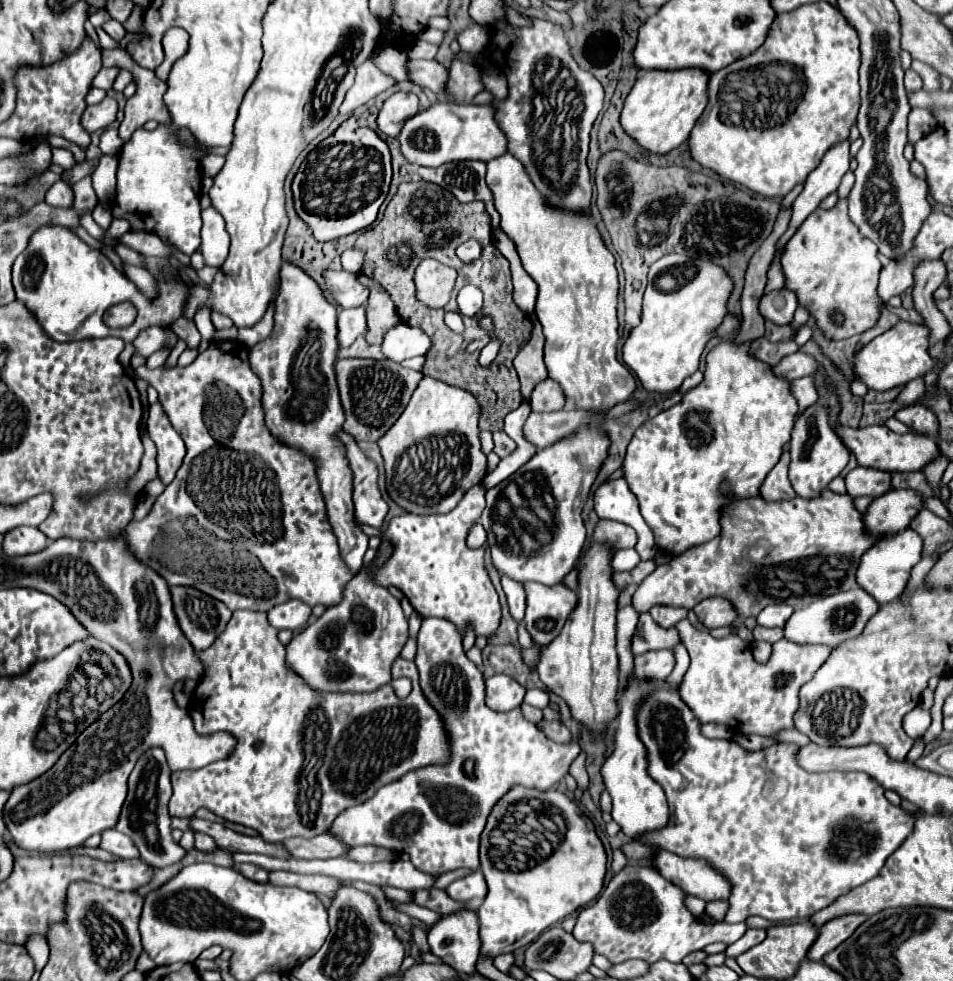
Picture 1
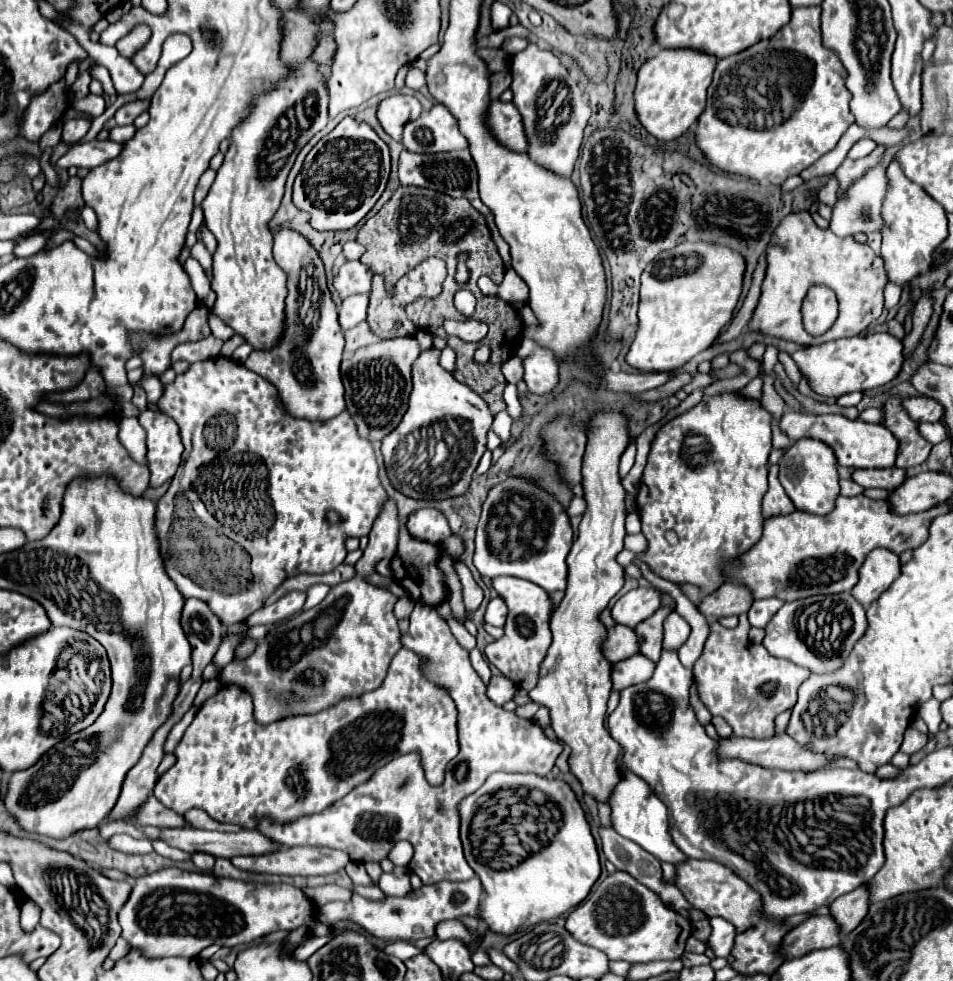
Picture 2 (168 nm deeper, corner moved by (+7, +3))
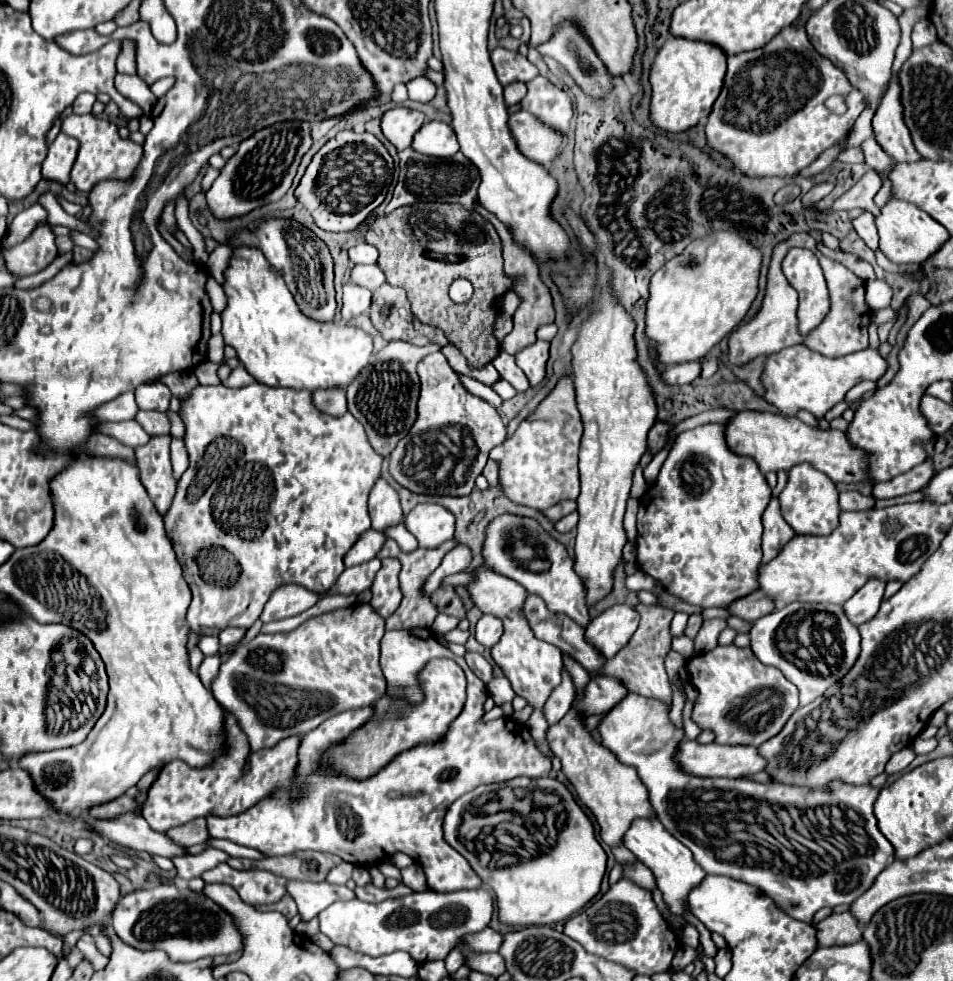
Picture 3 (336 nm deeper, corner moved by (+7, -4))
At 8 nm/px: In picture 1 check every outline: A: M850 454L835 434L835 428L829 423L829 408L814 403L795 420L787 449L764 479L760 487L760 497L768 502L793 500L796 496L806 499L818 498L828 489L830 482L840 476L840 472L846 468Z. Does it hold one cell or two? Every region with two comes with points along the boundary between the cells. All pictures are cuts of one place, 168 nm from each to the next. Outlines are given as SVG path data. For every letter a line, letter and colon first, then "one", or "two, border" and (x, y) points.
A: two, border (787, 449), (790, 455), (788, 465), (789, 484), (797, 495)

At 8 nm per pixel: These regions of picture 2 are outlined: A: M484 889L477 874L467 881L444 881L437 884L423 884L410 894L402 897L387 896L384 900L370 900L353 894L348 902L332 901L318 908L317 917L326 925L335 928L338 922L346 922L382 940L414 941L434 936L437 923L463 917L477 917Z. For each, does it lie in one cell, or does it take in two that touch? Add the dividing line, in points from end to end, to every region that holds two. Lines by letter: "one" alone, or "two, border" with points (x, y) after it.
A: one

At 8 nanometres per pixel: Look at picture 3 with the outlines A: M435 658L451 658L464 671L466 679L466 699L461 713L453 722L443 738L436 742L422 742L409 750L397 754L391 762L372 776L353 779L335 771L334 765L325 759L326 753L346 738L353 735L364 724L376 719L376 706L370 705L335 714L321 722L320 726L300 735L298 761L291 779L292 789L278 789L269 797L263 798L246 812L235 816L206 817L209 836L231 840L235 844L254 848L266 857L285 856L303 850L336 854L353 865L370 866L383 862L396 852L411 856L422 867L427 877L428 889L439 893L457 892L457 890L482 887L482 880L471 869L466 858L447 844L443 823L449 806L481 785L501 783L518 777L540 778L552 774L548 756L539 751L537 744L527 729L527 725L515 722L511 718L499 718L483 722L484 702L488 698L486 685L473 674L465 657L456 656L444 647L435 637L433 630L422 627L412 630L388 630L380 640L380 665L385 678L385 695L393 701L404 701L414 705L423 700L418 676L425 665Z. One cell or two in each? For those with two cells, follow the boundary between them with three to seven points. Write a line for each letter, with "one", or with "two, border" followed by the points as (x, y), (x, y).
A: one

